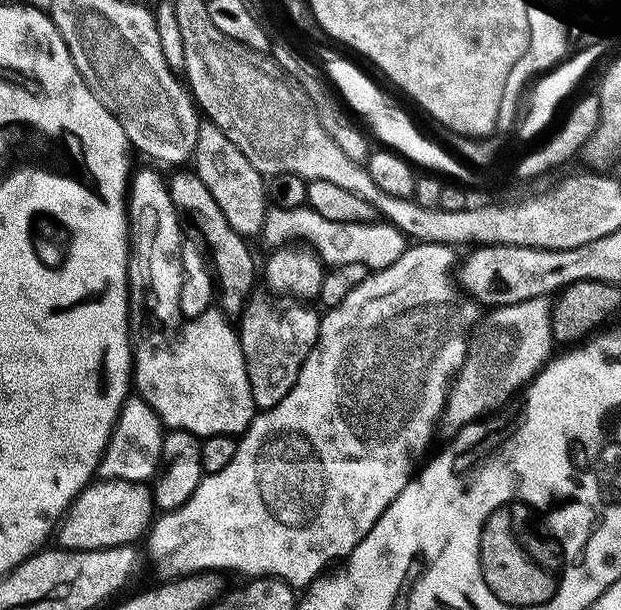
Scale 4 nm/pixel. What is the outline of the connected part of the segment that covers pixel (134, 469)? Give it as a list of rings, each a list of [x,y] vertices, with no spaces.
[[[140,397],[126,399],[117,422],[117,428],[113,431],[111,441],[101,459],[100,478],[143,484],[156,480],[157,473],[161,470],[163,441],[166,434],[165,424],[157,416],[155,409],[151,409],[151,405],[147,405],[145,399]]]

